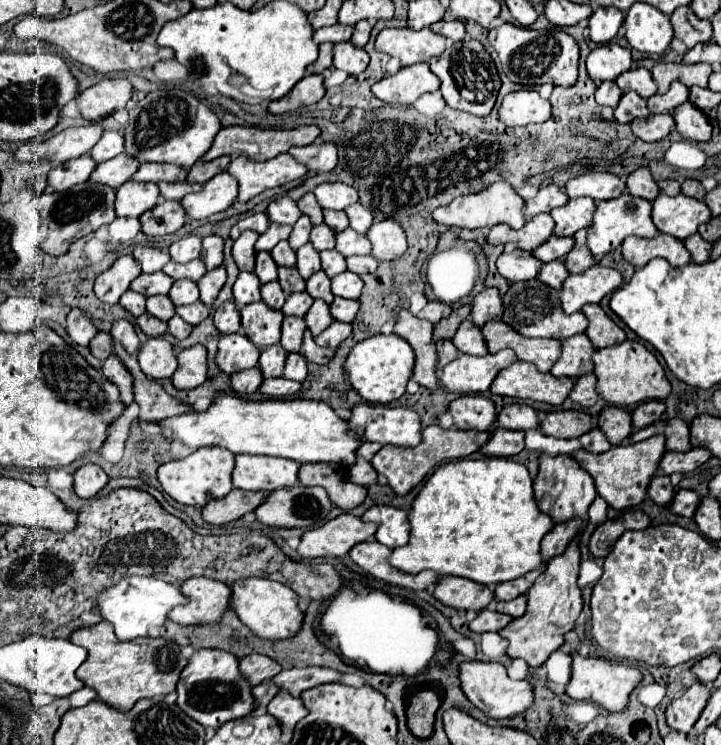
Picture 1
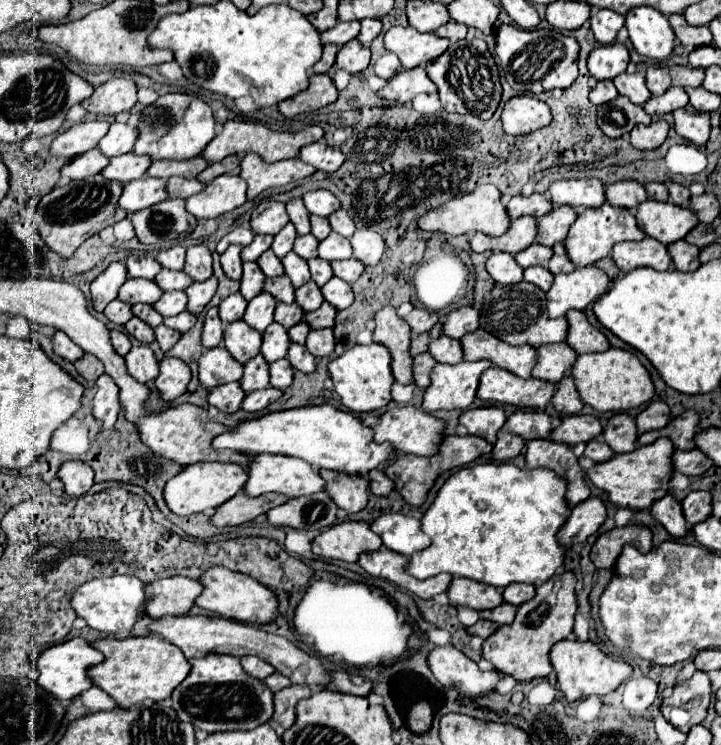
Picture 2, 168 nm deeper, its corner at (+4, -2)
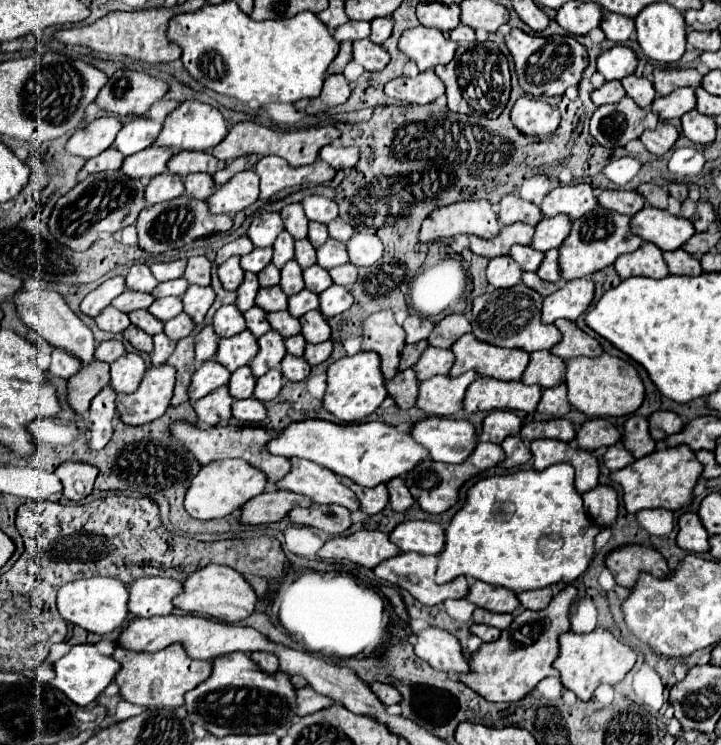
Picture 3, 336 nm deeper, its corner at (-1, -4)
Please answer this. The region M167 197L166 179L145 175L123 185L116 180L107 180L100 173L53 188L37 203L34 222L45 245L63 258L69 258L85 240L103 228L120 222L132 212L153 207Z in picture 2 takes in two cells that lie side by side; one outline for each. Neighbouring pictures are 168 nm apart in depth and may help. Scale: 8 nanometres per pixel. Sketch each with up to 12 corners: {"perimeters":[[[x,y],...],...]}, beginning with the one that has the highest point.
{"perimeters":[[[70,180],[37,203],[45,245],[69,258],[127,217],[122,183]],[[147,175],[124,185],[130,214],[167,199],[166,179]]]}

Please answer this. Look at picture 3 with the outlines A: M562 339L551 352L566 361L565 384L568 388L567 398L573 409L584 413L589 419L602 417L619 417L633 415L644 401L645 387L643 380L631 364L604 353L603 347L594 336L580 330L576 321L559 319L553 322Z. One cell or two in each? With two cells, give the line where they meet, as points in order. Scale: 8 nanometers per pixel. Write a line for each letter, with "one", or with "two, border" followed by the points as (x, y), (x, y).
A: two, border (603, 353), (596, 356), (571, 357), (567, 361)

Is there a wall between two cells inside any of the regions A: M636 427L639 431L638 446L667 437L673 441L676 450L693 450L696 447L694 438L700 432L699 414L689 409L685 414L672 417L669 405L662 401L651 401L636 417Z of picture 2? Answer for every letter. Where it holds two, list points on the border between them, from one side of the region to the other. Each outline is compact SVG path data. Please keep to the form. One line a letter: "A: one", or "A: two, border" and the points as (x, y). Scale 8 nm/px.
A: two, border (672, 417), (662, 427), (645, 431), (639, 435)

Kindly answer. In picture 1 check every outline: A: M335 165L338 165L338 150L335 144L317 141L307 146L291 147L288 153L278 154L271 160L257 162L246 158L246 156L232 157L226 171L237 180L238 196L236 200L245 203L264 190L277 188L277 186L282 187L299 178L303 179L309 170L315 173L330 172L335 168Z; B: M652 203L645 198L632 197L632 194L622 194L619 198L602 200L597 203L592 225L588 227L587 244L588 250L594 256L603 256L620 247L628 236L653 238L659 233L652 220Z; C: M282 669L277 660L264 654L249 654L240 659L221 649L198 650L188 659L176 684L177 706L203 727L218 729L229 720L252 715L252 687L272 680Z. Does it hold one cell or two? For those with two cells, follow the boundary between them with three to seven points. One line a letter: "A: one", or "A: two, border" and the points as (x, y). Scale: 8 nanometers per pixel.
A: two, border (288, 153), (299, 162), (308, 170)
B: one
C: two, border (240, 659), (238, 661), (238, 671), (252, 686)

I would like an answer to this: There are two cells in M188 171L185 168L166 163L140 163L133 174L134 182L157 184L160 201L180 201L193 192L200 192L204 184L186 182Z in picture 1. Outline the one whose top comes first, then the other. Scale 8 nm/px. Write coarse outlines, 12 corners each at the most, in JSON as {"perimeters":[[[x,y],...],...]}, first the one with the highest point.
{"perimeters":[[[140,163],[134,182],[181,182],[185,168],[166,163]],[[158,182],[160,201],[180,201],[204,184]]]}

